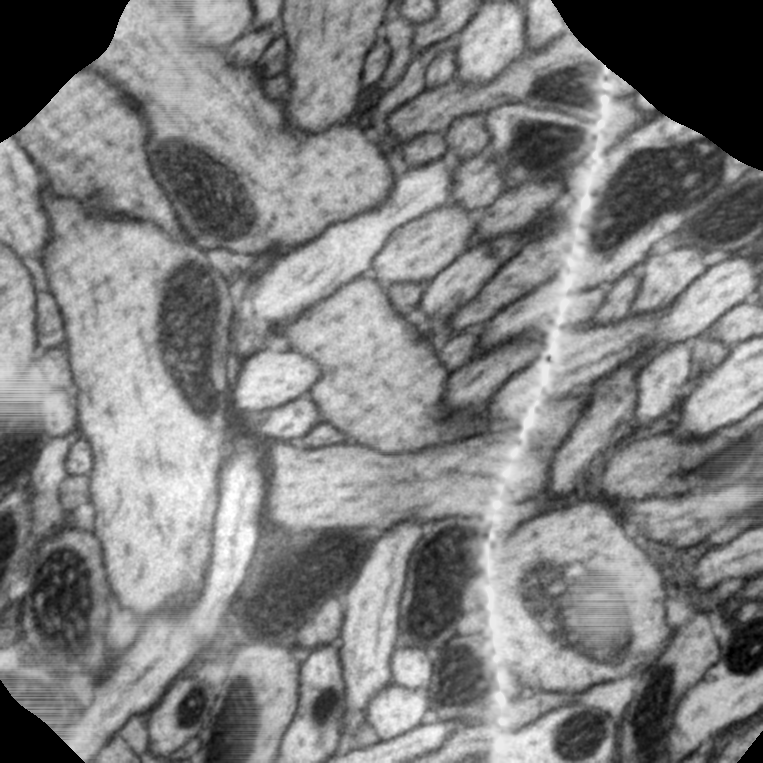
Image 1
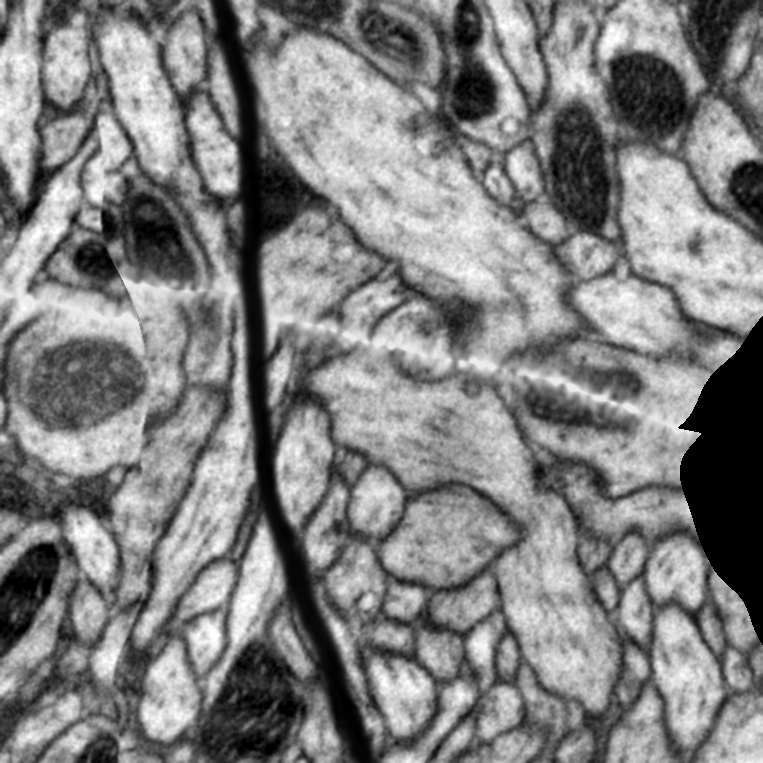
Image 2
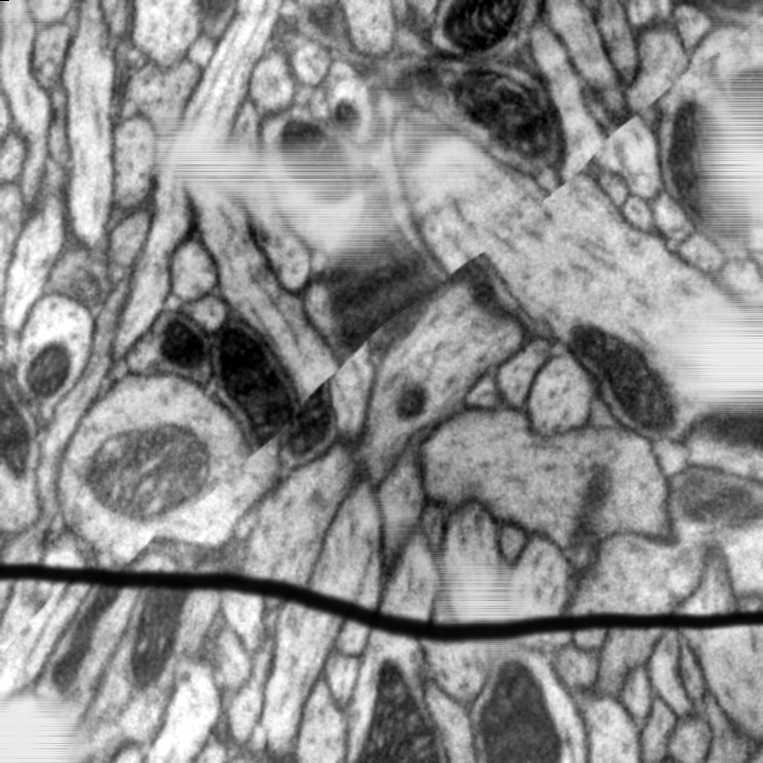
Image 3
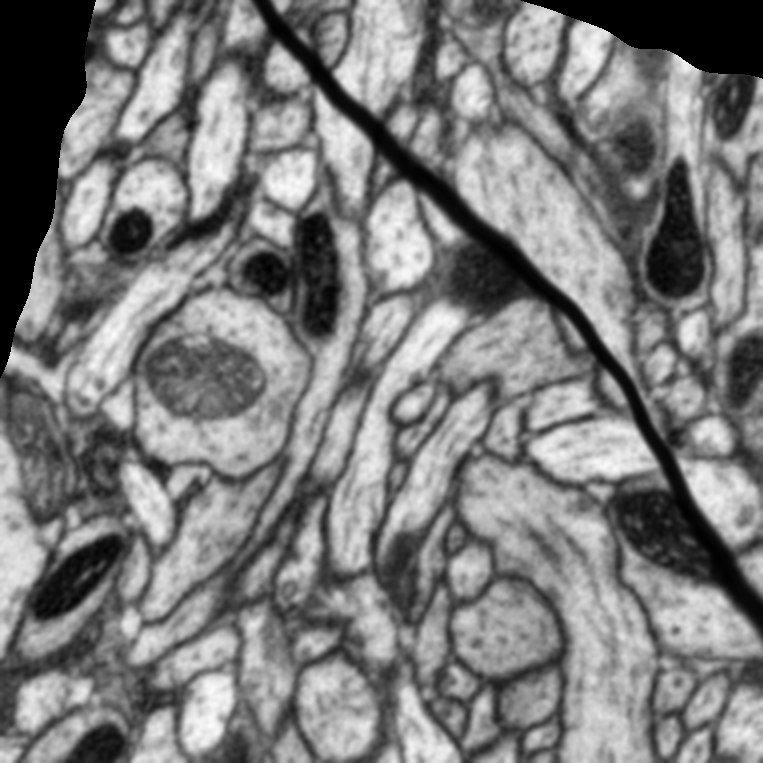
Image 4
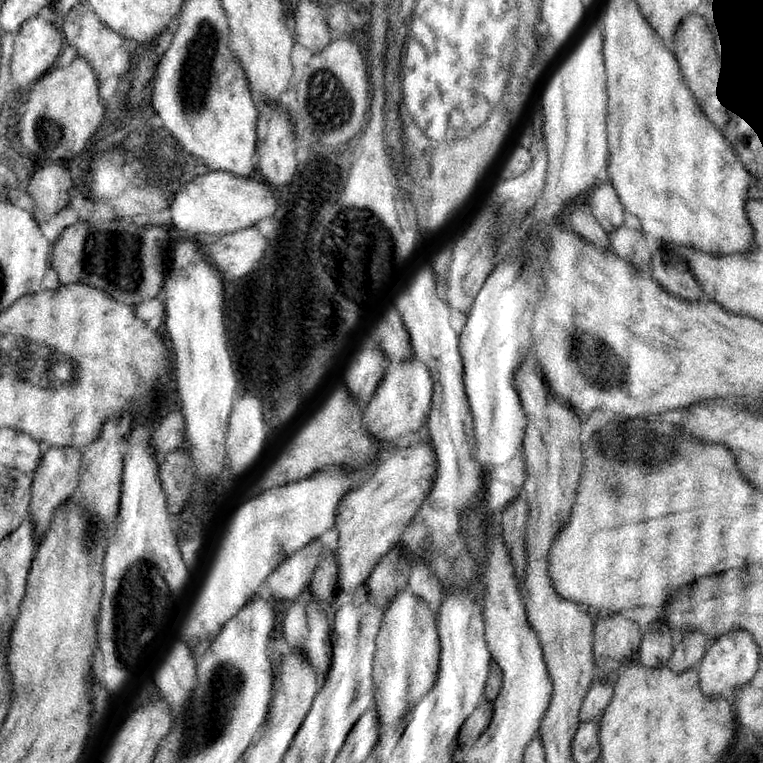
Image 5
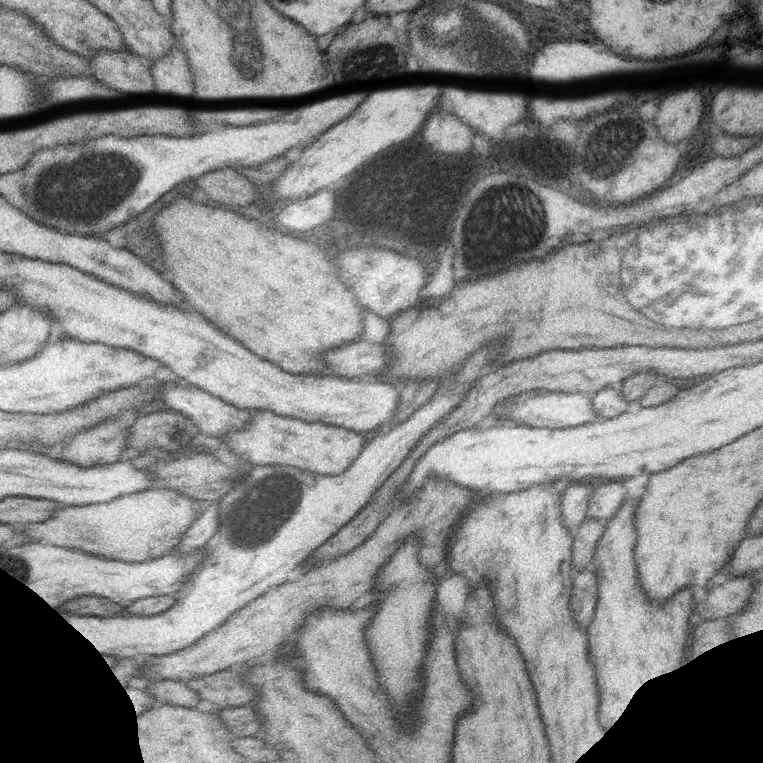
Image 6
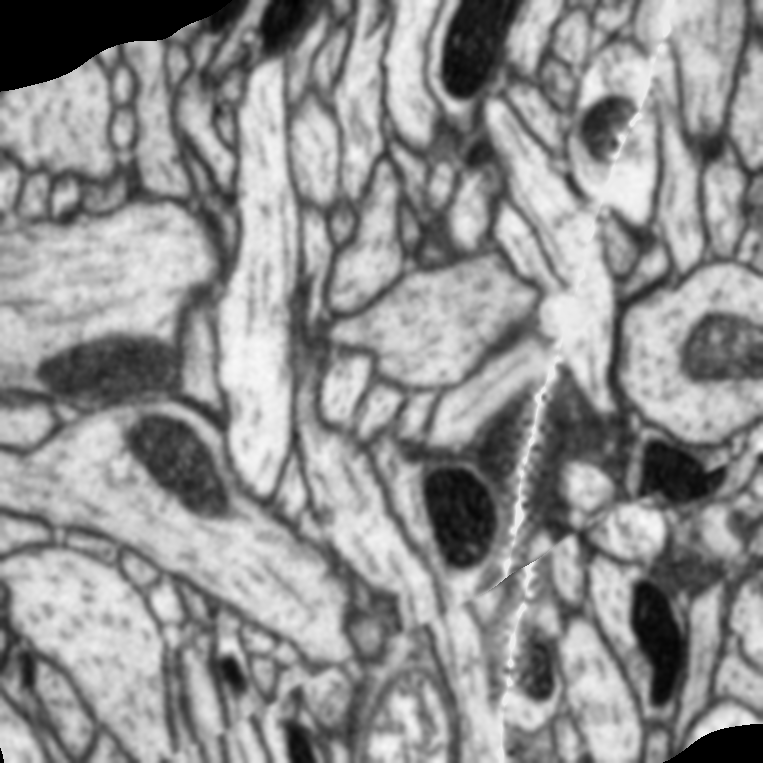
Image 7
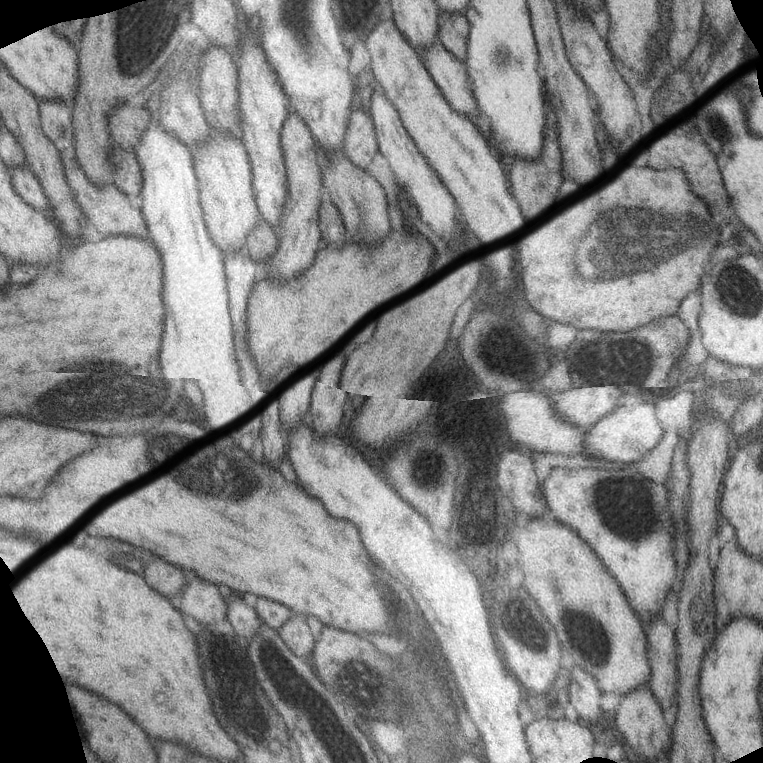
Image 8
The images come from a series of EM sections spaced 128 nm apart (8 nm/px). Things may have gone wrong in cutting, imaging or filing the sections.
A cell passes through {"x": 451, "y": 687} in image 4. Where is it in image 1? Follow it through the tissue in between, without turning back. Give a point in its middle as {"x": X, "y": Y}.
{"x": 427, "y": 147}

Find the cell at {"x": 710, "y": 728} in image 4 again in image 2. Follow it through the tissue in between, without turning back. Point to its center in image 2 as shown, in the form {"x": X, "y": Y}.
{"x": 637, "y": 610}

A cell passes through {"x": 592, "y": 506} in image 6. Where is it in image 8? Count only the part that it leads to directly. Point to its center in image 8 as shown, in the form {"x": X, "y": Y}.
{"x": 203, "y": 602}

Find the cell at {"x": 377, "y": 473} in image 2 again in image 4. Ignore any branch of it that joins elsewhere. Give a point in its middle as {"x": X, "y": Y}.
{"x": 469, "y": 572}

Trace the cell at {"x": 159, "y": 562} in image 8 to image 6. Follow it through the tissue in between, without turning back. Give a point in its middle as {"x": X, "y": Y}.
{"x": 585, "y": 538}

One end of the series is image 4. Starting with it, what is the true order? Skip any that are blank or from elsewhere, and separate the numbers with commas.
4, 2, 3, 1, 8, 7, 5, 6

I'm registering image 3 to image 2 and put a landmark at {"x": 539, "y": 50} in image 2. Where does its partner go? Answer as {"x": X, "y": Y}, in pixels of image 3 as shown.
{"x": 632, "y": 107}

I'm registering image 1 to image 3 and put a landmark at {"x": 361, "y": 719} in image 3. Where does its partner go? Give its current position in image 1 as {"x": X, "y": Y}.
{"x": 650, "y": 247}

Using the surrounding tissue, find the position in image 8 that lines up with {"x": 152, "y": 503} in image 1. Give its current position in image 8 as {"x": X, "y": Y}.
{"x": 334, "y": 574}

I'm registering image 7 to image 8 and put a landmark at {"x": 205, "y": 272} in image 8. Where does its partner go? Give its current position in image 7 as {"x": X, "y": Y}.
{"x": 284, "y": 254}

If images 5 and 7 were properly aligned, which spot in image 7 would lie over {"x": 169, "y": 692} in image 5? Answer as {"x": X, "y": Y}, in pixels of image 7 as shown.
{"x": 506, "y": 58}

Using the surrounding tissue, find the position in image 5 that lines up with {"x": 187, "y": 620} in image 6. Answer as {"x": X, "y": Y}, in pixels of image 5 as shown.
{"x": 533, "y": 672}

